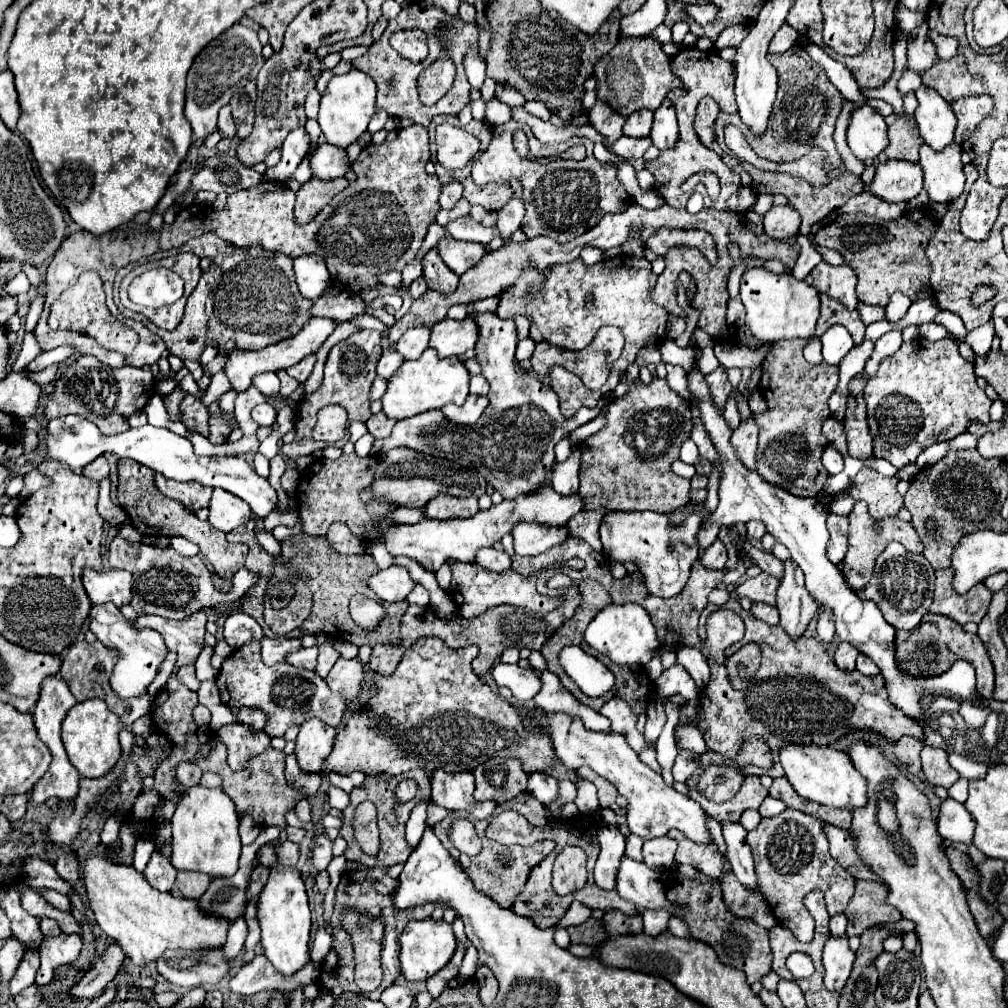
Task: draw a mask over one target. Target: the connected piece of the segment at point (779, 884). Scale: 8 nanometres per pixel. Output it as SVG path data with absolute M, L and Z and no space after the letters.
M784 809L778 817L762 819L746 837L752 847L756 879L760 891L780 925L788 927L798 941L808 943L814 937L814 919L808 917L804 897L810 891L822 891L830 915L846 911L854 893L854 877L844 871L828 853L828 839L822 831L824 823L796 809Z

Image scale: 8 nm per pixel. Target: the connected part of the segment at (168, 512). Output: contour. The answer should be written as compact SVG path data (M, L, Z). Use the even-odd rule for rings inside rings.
M120 459L118 461L118 503L132 519L132 525L142 535L164 535L174 537L182 535L188 541L196 543L200 547L200 553L208 559L208 563L214 567L218 577L230 581L238 569L244 567L244 559L248 553L248 547L242 543L228 543L222 531L216 531L208 521L200 521L190 509L186 509L180 501L174 501L158 491L154 485L154 471L148 467L132 461L132 459Z

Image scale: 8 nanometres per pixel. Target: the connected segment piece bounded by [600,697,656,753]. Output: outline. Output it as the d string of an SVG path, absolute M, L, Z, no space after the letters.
M612 697L610 701L606 701L606 703L602 705L600 713L612 721L612 731L622 733L622 735L628 739L628 745L630 745L636 753L644 751L646 747L656 749L656 743L646 743L644 735L636 729L638 715L636 715L636 713L630 709L630 705L628 705L626 701L622 701L620 697Z

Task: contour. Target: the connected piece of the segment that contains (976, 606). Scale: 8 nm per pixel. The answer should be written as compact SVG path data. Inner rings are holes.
M954 569L936 571L936 591L934 591L934 601L930 605L930 613L946 615L960 625L966 625L968 621L980 623L988 611L992 591L984 583L978 583L968 593L958 595L952 587L954 581L952 571Z

